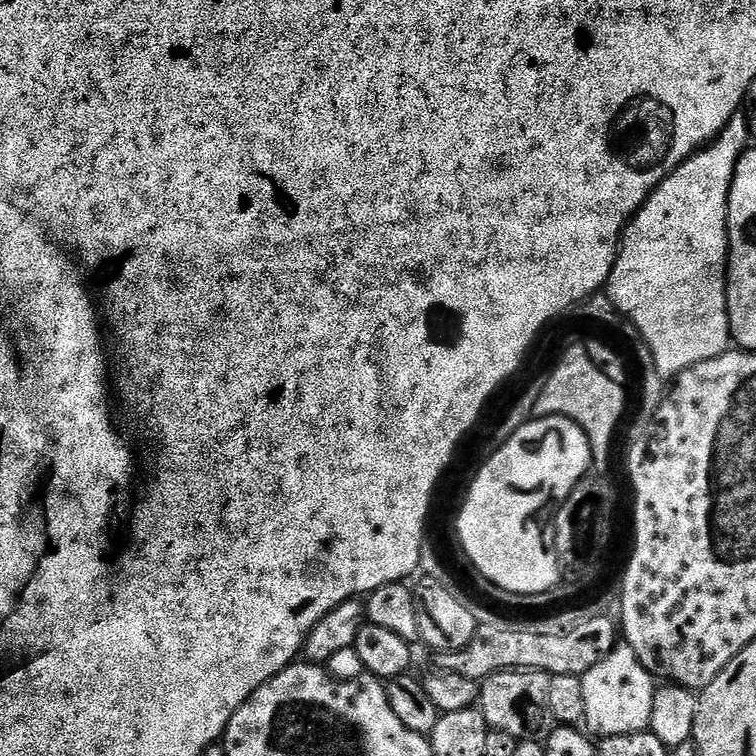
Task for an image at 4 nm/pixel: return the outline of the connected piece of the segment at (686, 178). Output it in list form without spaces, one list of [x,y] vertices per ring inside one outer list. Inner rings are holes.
[[[737,114],[732,121],[720,131],[720,135],[711,144],[695,152],[689,160],[682,162],[667,176],[661,184],[648,195],[648,201],[636,211],[635,216],[628,221],[623,236],[620,238],[620,252],[612,267],[612,273],[606,285],[606,295],[618,306],[618,310],[629,322],[633,329],[637,328],[639,339],[647,342],[654,354],[654,362],[658,366],[661,376],[675,378],[686,368],[694,364],[701,364],[723,352],[729,351],[730,333],[728,330],[728,195],[734,179],[734,170],[740,161],[740,155],[747,152],[750,147],[748,141],[750,125],[743,115]]]

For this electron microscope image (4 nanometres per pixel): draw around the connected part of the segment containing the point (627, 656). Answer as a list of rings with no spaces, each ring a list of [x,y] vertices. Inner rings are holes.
[[[617,643],[616,647],[606,654],[606,658],[598,662],[598,666],[584,672],[580,681],[582,702],[586,702],[584,724],[593,737],[634,734],[651,729],[652,706],[657,685],[652,673],[646,670],[646,666],[642,666],[642,662],[638,662],[638,654],[634,654],[628,644]]]

